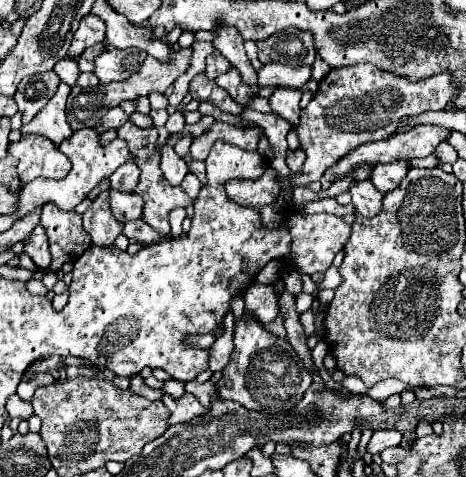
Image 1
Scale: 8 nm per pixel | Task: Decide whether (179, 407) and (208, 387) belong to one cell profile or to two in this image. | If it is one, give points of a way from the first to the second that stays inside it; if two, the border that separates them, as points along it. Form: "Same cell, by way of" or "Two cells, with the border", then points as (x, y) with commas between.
Two cells, with the border (186, 392), (189, 392), (191, 395), (196, 396), (196, 398), (207, 409)

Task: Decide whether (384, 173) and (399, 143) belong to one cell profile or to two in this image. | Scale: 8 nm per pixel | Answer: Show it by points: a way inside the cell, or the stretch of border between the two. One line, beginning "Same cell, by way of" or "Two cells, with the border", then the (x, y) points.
Two cells, with the border (371, 166), (375, 166), (376, 164), (387, 164), (397, 161), (407, 161)

